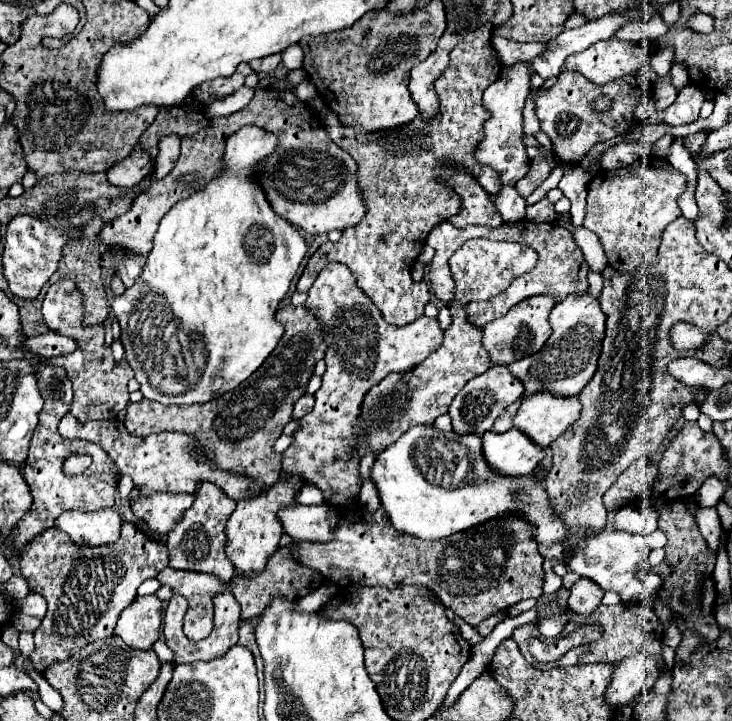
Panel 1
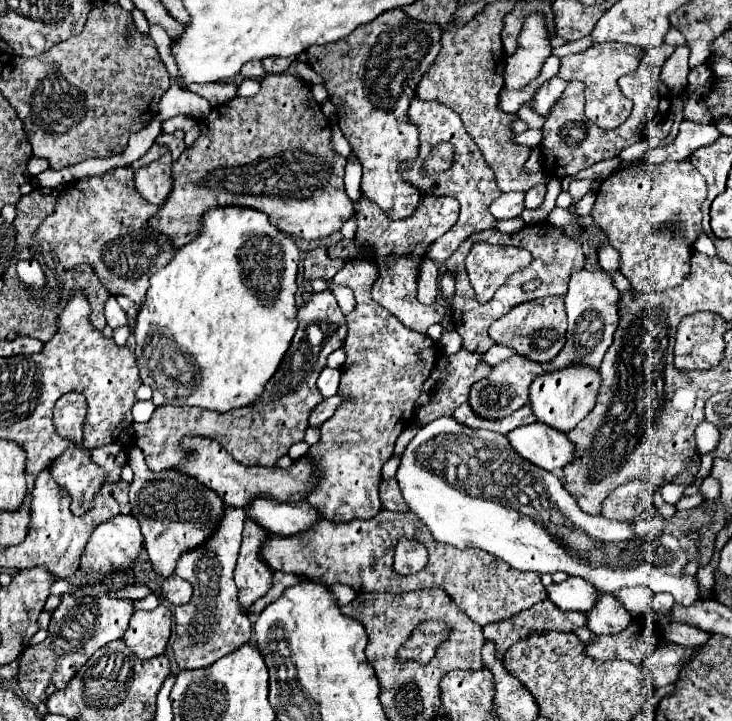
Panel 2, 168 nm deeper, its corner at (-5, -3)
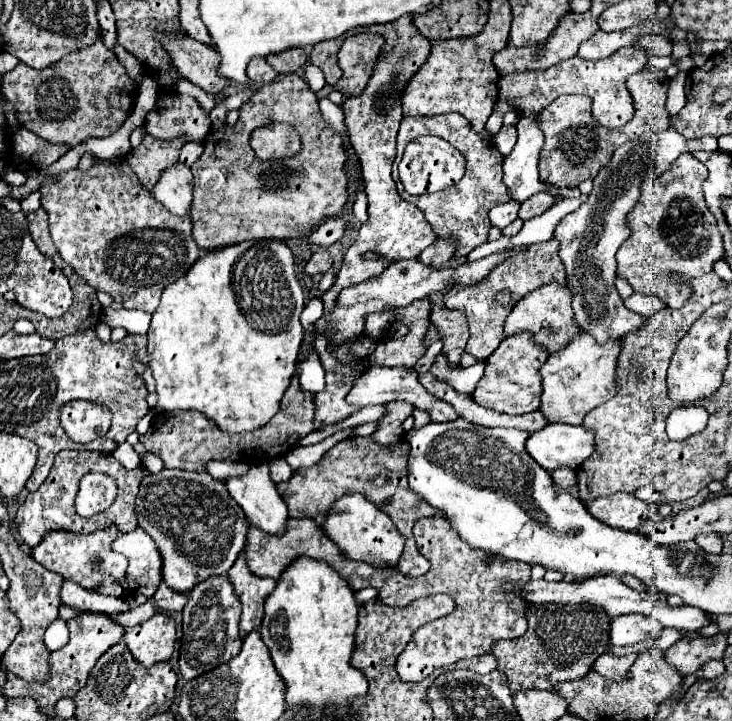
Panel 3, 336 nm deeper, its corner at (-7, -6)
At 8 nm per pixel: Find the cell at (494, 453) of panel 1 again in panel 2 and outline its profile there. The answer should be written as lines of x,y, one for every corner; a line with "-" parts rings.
543,422
519,426
517,430
509,432
507,438
525,460
549,472
567,466
575,456
575,446
569,442
567,434
553,430

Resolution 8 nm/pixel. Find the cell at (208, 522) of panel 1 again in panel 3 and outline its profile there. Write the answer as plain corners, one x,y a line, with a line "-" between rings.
215,575
199,581
191,593
189,601
183,609
183,639
181,639
181,653
179,653
179,671
183,679
193,679
217,665
231,661
243,645
239,635
239,615
241,615
241,601
235,595
233,583
229,575

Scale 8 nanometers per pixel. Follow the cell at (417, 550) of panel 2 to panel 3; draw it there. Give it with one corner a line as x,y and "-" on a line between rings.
349,437
347,441
339,441
331,447
317,465
303,467
293,473
289,481
277,483
279,495
287,501
291,517
313,517
319,525
327,515
327,509
339,499
343,493
367,493
367,499
375,503
383,513
391,517
397,531
405,537
405,549
399,557
399,571
409,577
419,577
429,571
429,561
419,553
413,539
413,525
419,517
439,515
437,509
431,509
421,497
411,493
407,485
407,453
409,447
399,443
399,449
391,449
391,453
383,453
371,437

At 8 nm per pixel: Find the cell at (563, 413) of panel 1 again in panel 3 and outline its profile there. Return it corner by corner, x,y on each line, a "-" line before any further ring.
579,333
567,349
551,355
541,367
543,377
543,395
541,395
541,413
551,423
569,423
581,425
583,417
593,411
597,405
609,401
615,395
615,369
619,343
611,341
607,345
597,345
585,333

